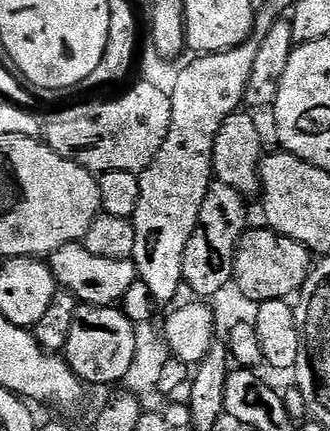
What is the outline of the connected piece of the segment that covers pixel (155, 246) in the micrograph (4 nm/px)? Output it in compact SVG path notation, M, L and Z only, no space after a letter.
M249 41L232 47L229 51L213 51L196 57L176 75L170 86L172 96L172 120L170 133L166 133L166 141L162 141L162 149L154 157L154 161L145 171L139 172L140 196L137 209L131 220L134 225L134 253L131 260L136 265L139 282L150 288L157 304L168 303L184 283L182 273L182 257L186 253L186 241L194 233L198 225L198 213L202 213L202 201L206 201L208 186L214 181L212 174L212 154L214 153L214 137L218 137L218 129L226 121L226 117L237 114L241 110L244 94L250 85L250 69L254 69L254 57L258 57L258 42Z

